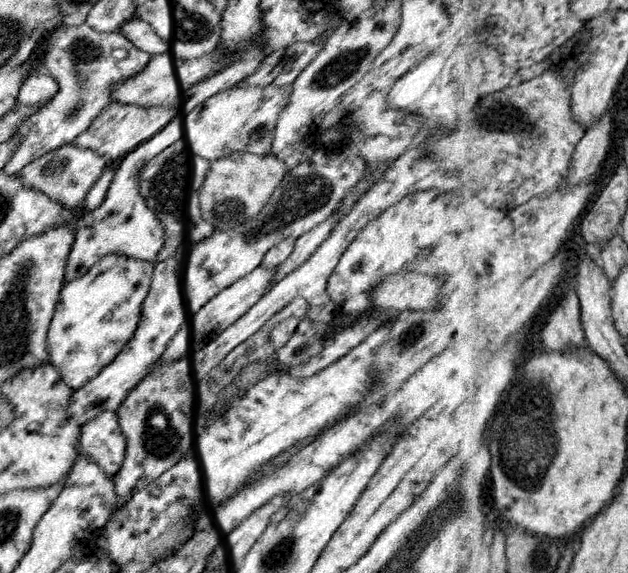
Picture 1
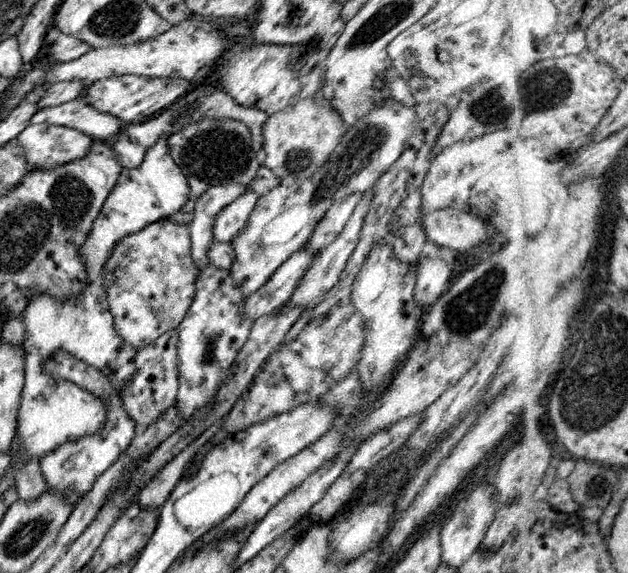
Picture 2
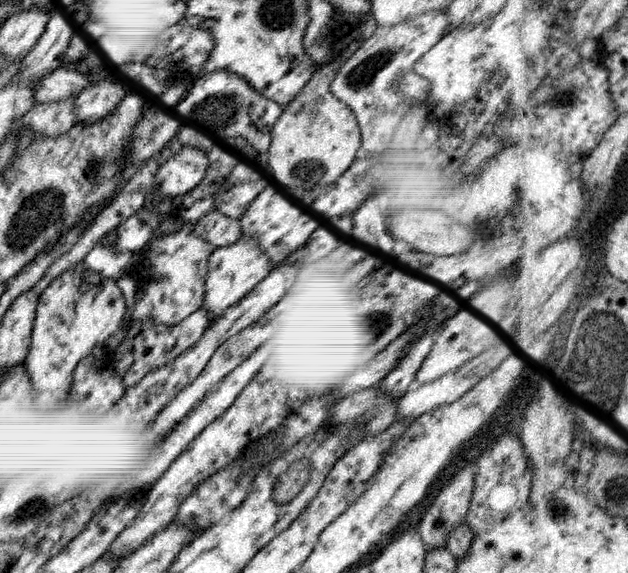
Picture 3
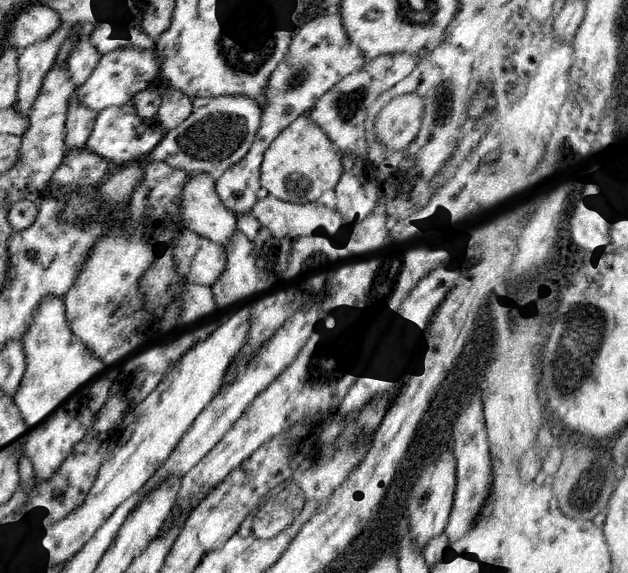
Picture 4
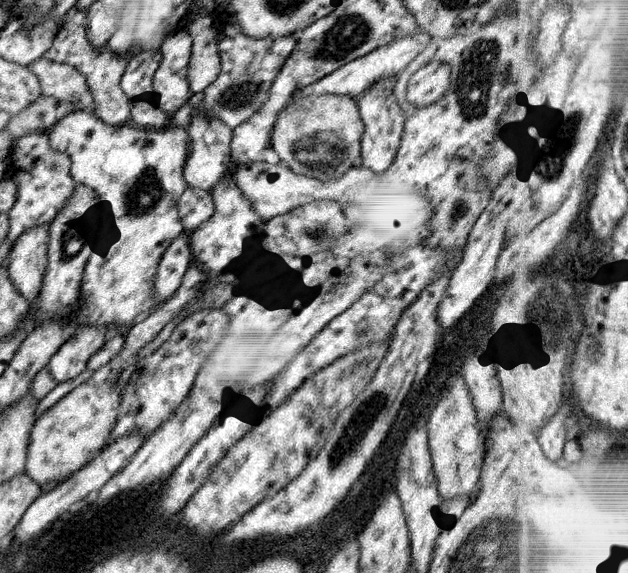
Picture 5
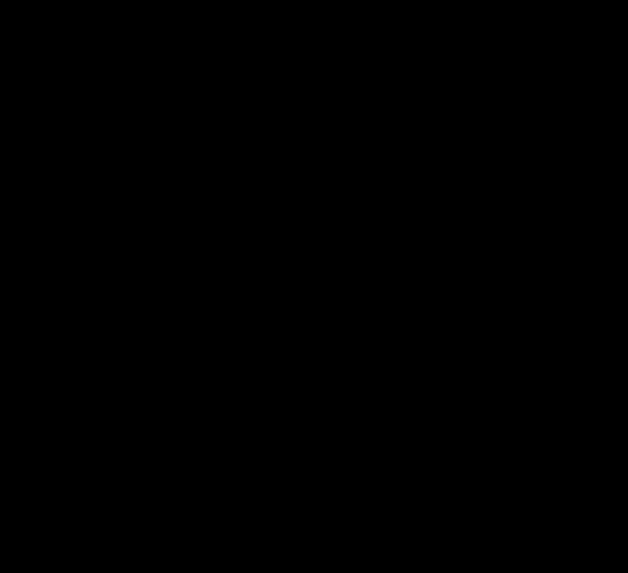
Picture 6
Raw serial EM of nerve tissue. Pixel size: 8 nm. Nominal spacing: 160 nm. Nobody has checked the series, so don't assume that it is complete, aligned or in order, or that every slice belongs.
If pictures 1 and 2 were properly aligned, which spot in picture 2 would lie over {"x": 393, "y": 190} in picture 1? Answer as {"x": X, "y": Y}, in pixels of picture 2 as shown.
{"x": 450, "y": 135}

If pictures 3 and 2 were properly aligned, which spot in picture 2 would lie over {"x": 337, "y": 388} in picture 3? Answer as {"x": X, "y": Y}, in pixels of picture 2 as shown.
{"x": 330, "y": 410}

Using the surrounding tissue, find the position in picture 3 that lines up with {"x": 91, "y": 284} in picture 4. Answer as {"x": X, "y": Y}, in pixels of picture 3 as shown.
{"x": 111, "y": 222}

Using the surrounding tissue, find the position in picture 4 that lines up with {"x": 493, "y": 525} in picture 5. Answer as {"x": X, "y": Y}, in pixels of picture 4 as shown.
{"x": 478, "y": 540}

